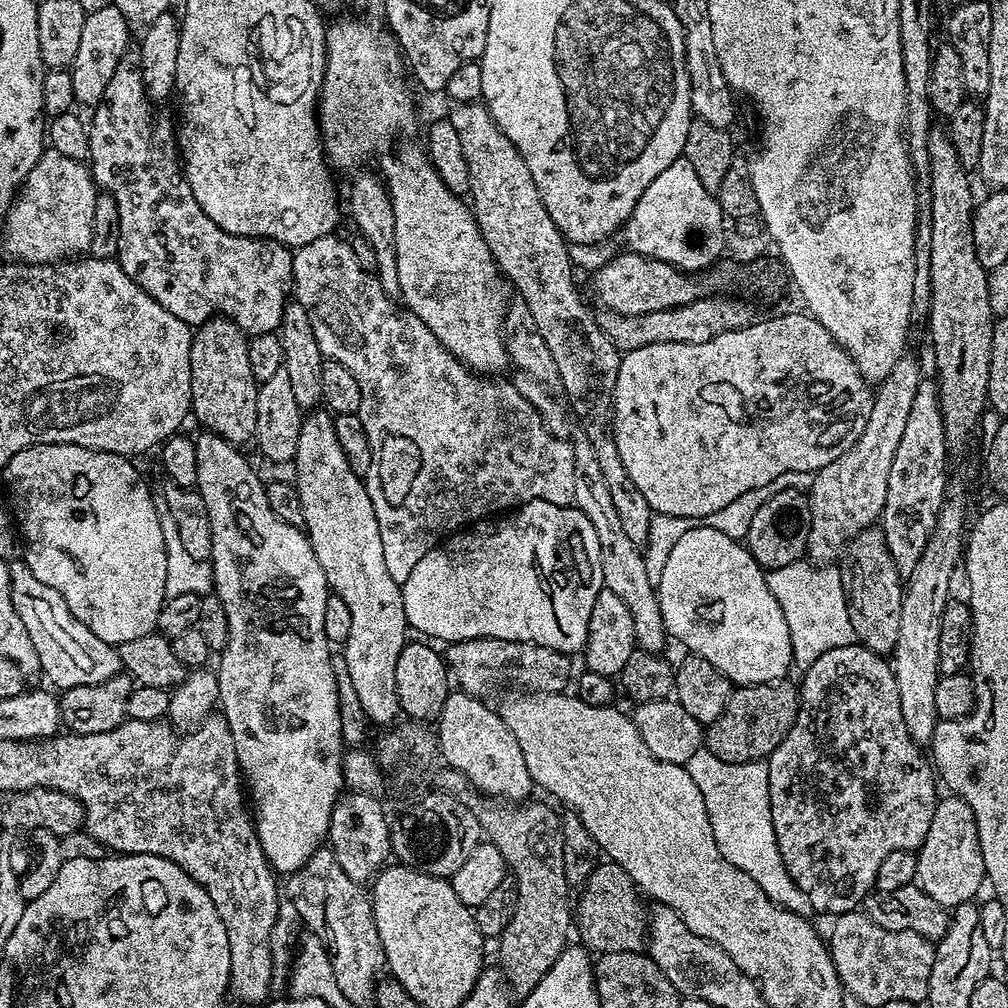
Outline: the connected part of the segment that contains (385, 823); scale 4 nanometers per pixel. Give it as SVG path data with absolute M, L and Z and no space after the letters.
M349 791L341 795L332 812L326 837L332 857L346 870L346 878L364 886L376 879L378 873L389 863L392 850L392 834L389 817L384 817L384 808L375 800L372 792Z

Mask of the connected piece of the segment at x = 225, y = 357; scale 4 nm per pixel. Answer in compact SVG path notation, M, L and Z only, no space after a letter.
M213 316L192 337L192 411L201 429L221 436L228 444L251 445L258 422L258 387L250 371L249 337L226 316Z

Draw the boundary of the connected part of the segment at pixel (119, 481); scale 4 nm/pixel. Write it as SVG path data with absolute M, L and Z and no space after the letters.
M35 444L26 450L18 450L18 454L14 454L14 458L10 458L10 462L3 465L2 468L4 480L8 483L9 494L7 493L7 495L15 507L16 504L20 507L17 512L15 509L14 520L18 525L22 544L28 547L22 553L24 563L28 565L34 578L38 578L38 582L58 590L58 594L62 594L62 598L66 598L66 606L70 606L70 610L76 615L78 622L85 624L99 640L113 646L130 642L132 638L140 638L142 635L151 633L156 628L156 619L159 616L160 608L166 601L164 595L166 542L162 536L162 522L160 521L162 512L158 507L157 497L156 500L152 497L147 482L140 477L139 470L132 464L135 463L127 456L119 456L113 452L103 452L77 444Z

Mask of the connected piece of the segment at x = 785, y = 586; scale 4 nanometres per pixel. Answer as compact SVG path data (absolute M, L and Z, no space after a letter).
M812 562L781 564L767 573L770 594L778 598L786 626L790 626L792 659L797 665L813 664L826 650L846 646L856 640L847 614L847 598L843 594L840 569L836 566L817 566Z

